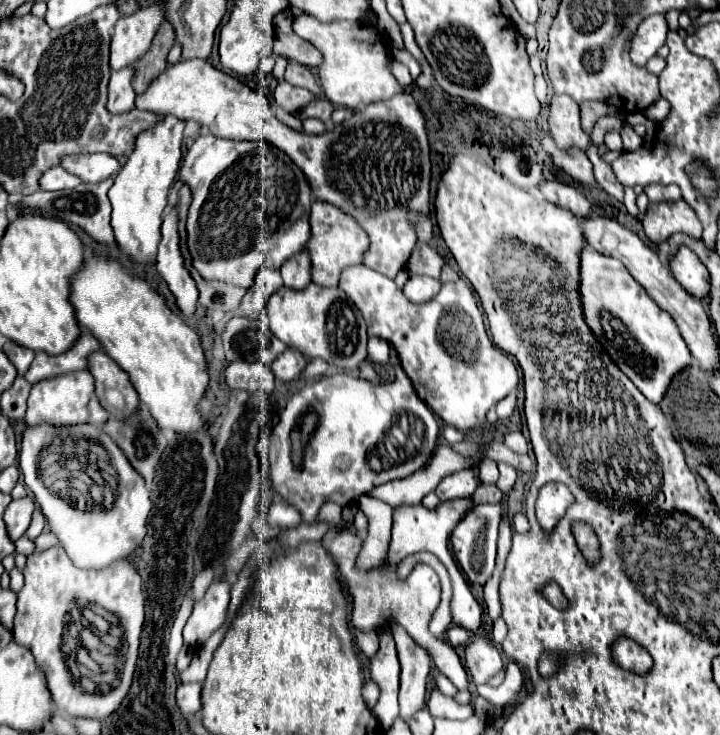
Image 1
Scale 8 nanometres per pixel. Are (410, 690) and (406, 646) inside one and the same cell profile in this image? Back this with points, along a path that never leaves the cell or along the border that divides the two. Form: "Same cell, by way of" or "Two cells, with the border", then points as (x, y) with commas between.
Same cell, by way of (418, 670)

